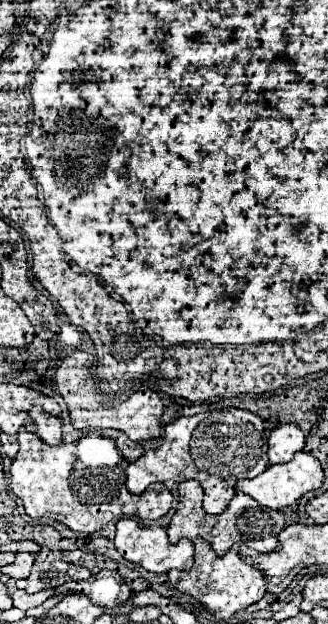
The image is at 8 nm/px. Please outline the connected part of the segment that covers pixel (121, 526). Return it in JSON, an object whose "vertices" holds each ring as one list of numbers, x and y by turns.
{"vertices":[[122,517,116,523,116,549,126,561,138,563,152,573,168,573,172,569,190,569,194,561,194,545,190,539,180,539,178,543,172,545,168,541,164,527,158,527,158,525,140,527,140,523,130,517]]}

